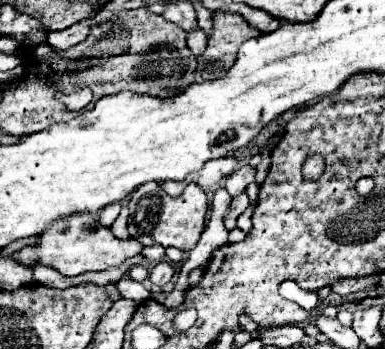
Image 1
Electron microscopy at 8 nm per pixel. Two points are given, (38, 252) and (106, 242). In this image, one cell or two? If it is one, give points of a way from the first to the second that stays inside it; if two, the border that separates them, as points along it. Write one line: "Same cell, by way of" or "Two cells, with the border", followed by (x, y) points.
Same cell, by way of (72, 250)

